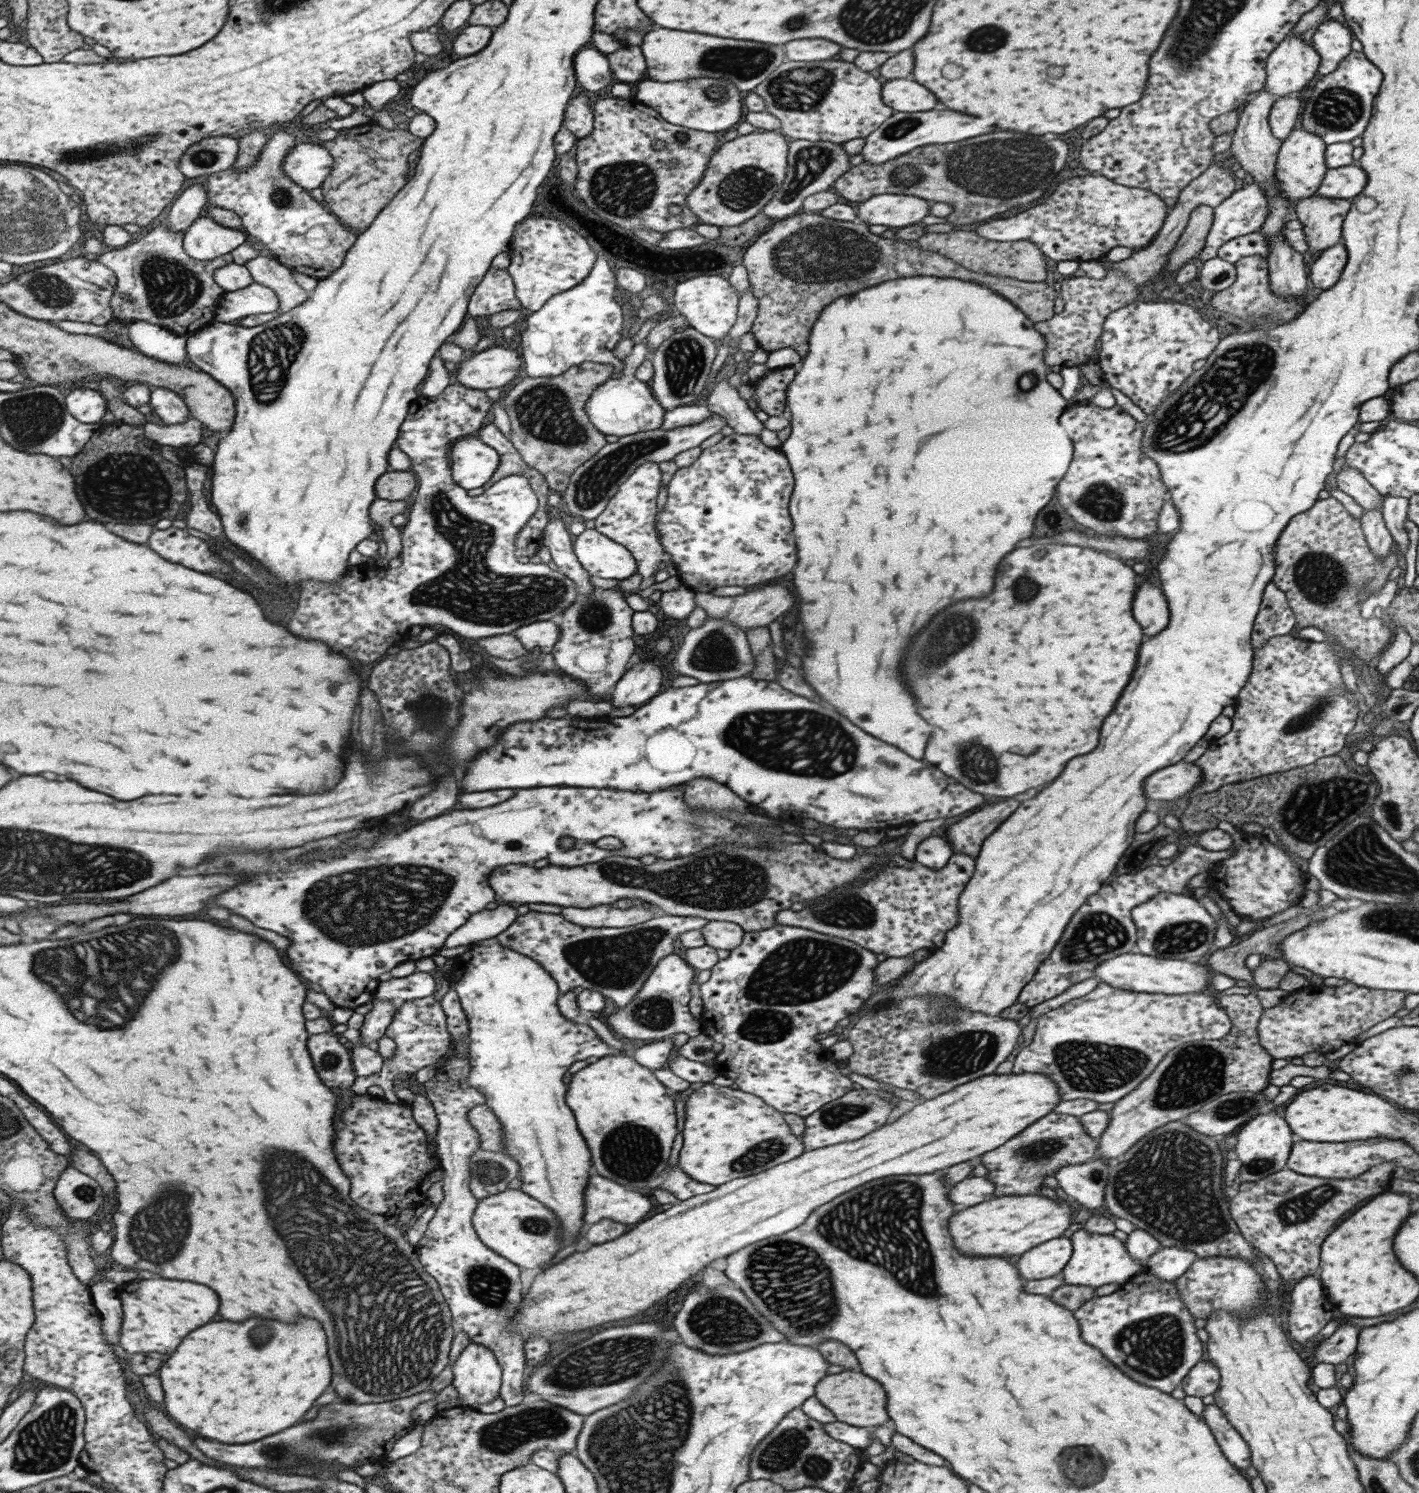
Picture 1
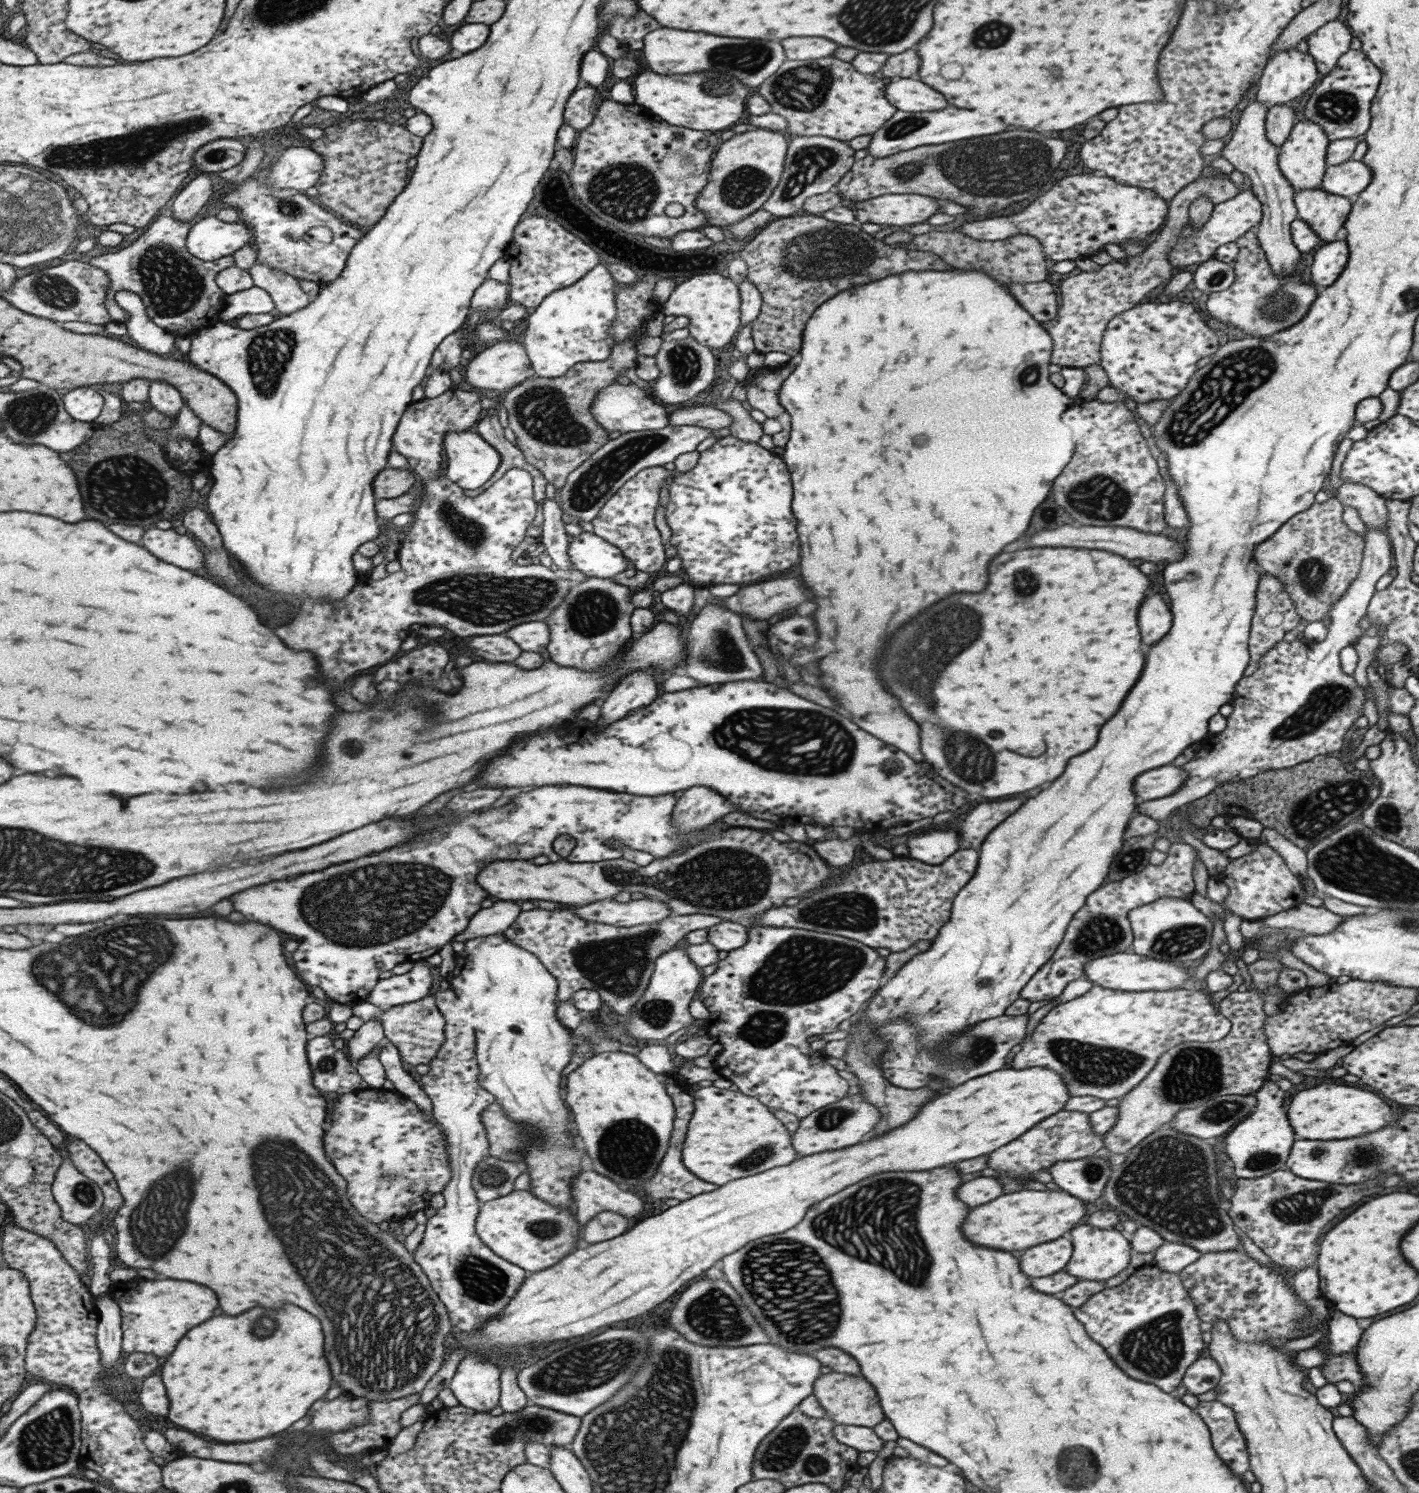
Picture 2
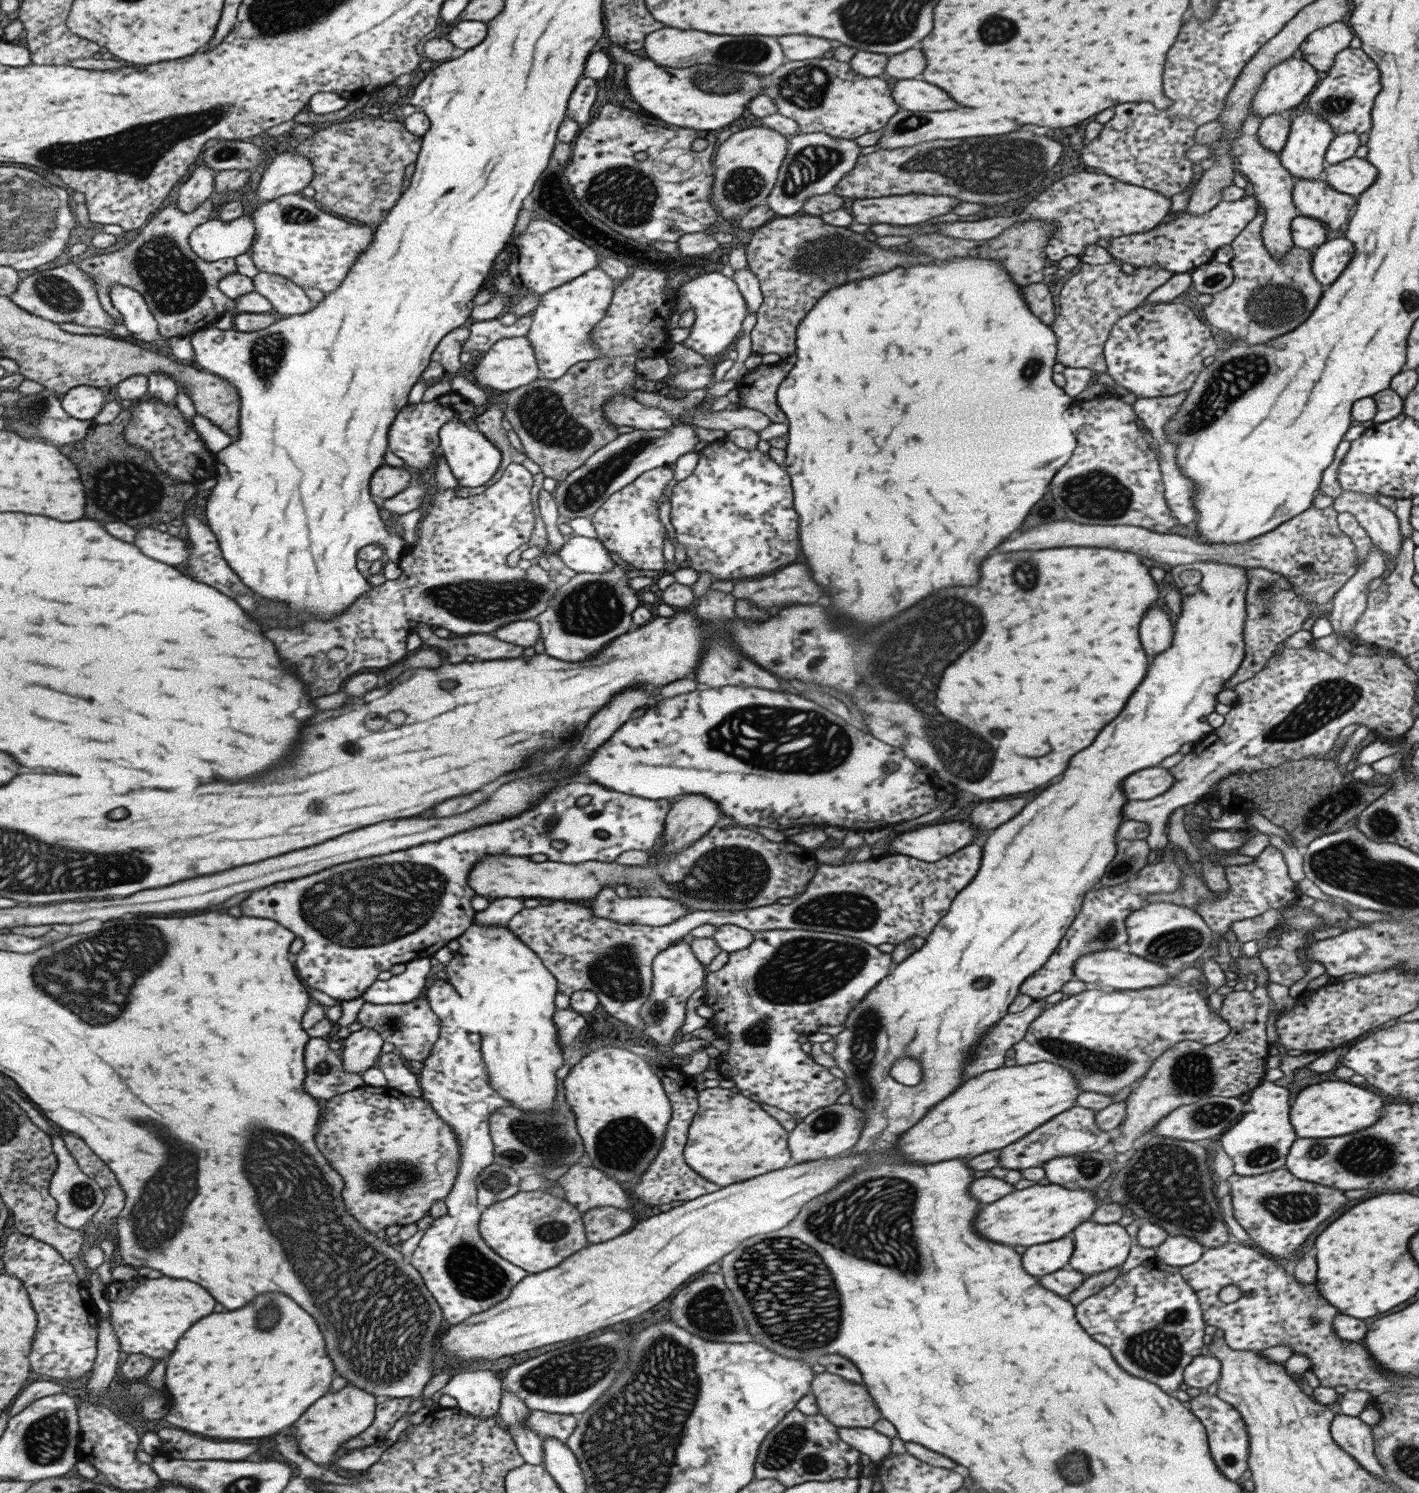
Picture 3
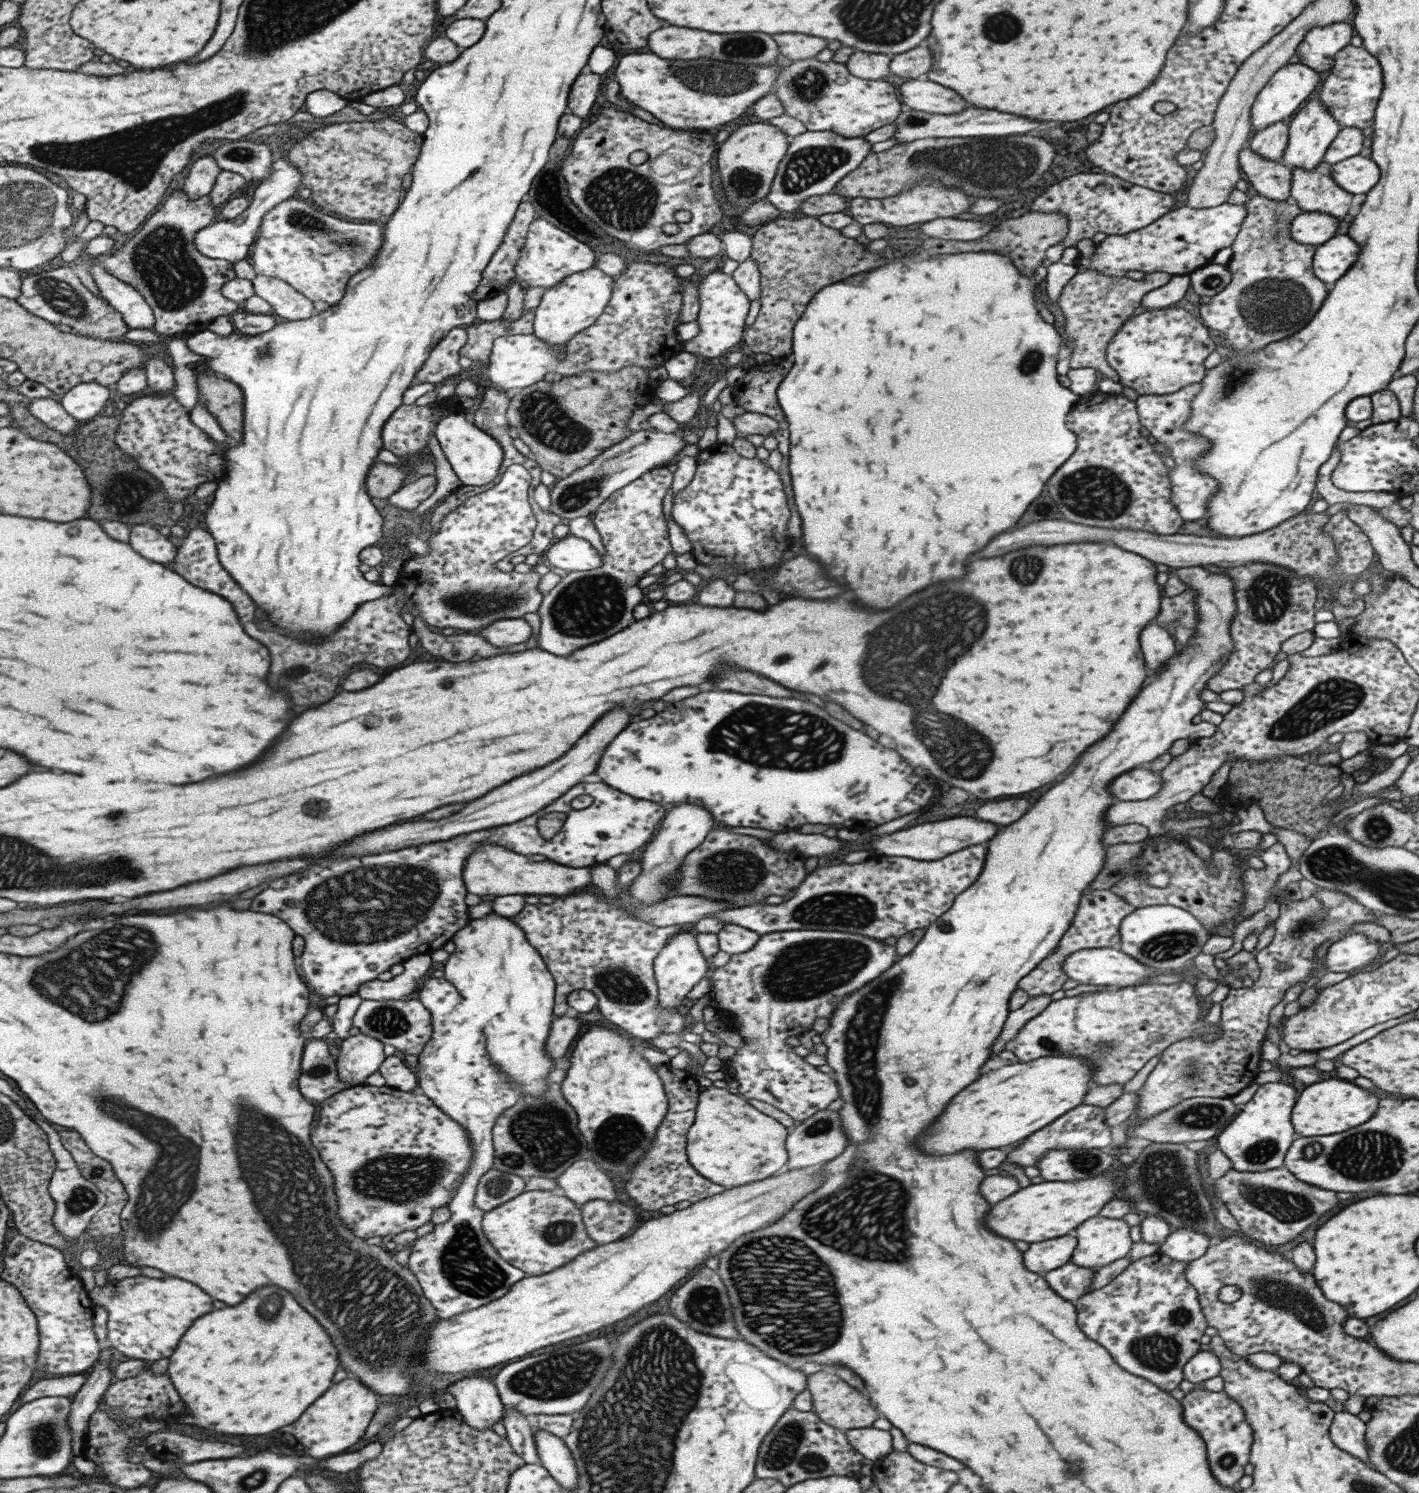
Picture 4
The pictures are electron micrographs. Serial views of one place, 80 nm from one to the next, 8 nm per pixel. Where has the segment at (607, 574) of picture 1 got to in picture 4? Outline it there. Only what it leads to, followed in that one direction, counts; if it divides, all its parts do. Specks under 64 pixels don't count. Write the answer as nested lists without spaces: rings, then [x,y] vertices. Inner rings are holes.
[[[570,535],[553,541],[541,558],[567,573],[597,569],[602,563],[601,557],[589,541]]]

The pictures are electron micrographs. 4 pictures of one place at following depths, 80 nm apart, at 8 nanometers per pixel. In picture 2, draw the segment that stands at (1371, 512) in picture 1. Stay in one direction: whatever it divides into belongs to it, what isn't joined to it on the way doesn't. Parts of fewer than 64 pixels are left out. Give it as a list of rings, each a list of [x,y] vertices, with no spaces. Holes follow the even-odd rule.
[[[1366,528],[1358,575],[1349,583],[1346,591],[1328,612],[1326,621],[1328,629],[1325,638],[1321,642],[1297,638],[1286,642],[1281,639],[1261,655],[1257,670],[1249,676],[1241,677],[1235,684],[1234,697],[1229,703],[1233,707],[1233,712],[1226,718],[1225,730],[1215,735],[1208,734],[1194,744],[1195,755],[1181,766],[1181,769],[1186,772],[1182,787],[1169,796],[1139,803],[1135,814],[1144,814],[1156,821],[1168,819],[1182,804],[1208,795],[1218,784],[1228,783],[1230,778],[1253,776],[1263,771],[1277,771],[1277,768],[1291,768],[1312,760],[1313,756],[1324,755],[1326,752],[1341,748],[1345,732],[1351,728],[1357,718],[1362,716],[1363,703],[1367,701],[1367,697],[1363,689],[1358,687],[1353,675],[1341,671],[1338,652],[1356,642],[1359,632],[1357,622],[1366,614],[1368,602],[1374,593],[1375,582],[1391,566],[1391,552],[1392,546],[1387,533]]]

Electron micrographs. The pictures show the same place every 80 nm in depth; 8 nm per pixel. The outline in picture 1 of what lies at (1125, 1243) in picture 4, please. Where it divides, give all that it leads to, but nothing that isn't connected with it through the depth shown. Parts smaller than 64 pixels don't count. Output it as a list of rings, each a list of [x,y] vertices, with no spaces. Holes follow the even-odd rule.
[[[1077,1229],[1070,1236],[1072,1253],[1065,1266],[1060,1270],[1065,1285],[1090,1286],[1094,1289],[1103,1284],[1123,1284],[1133,1275],[1141,1272],[1141,1265],[1134,1261],[1112,1234],[1088,1233]]]

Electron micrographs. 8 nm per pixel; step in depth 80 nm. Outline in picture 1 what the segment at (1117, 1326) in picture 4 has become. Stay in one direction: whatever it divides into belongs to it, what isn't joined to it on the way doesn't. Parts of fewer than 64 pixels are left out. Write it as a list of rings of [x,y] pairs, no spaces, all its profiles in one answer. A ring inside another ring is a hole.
[[[1142,1271],[1120,1284],[1116,1290],[1104,1296],[1093,1295],[1077,1310],[1072,1312],[1080,1328],[1080,1337],[1093,1345],[1105,1358],[1121,1372],[1139,1384],[1149,1385],[1160,1392],[1169,1394],[1178,1386],[1189,1369],[1201,1360],[1205,1347],[1195,1335],[1194,1318],[1187,1312],[1176,1284],[1162,1281],[1156,1276]]]

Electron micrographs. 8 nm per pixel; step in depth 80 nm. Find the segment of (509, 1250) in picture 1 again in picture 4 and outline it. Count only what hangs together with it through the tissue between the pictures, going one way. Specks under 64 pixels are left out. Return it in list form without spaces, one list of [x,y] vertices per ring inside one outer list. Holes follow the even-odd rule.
[[[531,1190],[484,1214],[484,1235],[505,1262],[524,1271],[525,1276],[551,1272],[597,1246],[586,1235],[579,1207],[563,1196]]]

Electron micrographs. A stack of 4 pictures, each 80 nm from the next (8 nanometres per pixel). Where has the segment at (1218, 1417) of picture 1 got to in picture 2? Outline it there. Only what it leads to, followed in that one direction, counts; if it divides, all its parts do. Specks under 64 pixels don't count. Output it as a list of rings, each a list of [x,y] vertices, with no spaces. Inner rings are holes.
[[[1217,1399],[1198,1400],[1194,1411],[1206,1424],[1210,1441],[1219,1460],[1236,1476],[1248,1470],[1246,1442],[1235,1422],[1234,1412]]]

